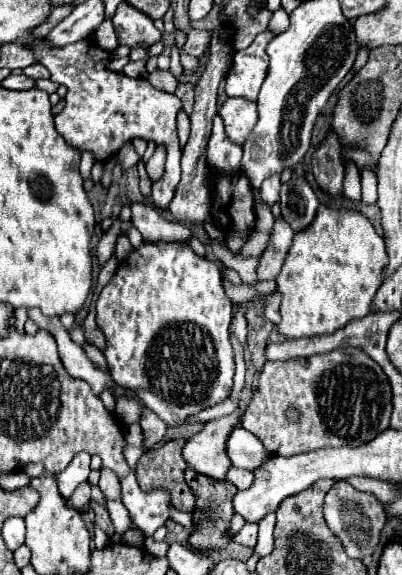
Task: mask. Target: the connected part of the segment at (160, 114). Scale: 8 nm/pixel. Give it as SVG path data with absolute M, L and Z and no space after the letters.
M90 39L60 49L46 47L44 41L34 41L34 55L38 63L52 73L50 79L68 87L64 97L66 105L54 117L54 127L68 145L74 145L78 151L90 151L94 161L106 161L112 153L118 153L126 141L136 137L166 147L166 171L160 181L152 183L154 207L166 211L180 177L182 149L176 135L176 117L182 111L180 99L158 91L148 79L132 79L124 73L110 71L108 63L112 55L96 47Z

